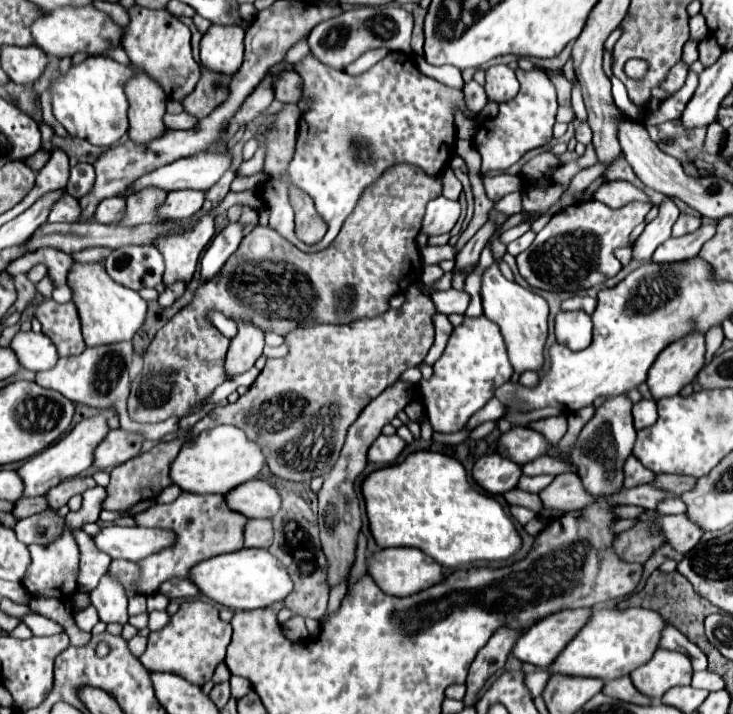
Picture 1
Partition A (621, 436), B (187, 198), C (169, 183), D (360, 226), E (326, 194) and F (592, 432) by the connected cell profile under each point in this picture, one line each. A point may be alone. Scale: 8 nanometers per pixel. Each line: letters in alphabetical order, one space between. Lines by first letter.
A F
B
C
D
E

